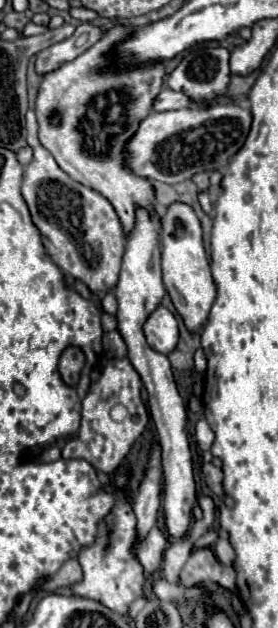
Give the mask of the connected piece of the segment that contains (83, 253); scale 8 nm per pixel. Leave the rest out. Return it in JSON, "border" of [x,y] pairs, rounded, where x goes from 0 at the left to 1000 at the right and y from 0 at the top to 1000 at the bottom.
{"border":[[[119,174],[97,177],[97,212],[97,228],[119,234],[119,256],[90,266],[76,307],[104,326],[126,361],[147,368],[169,403],[234,435],[291,444],[327,463],[399,463],[421,454],[450,400],[450,374],[406,326],[212,269],[183,244],[140,228]]]}

